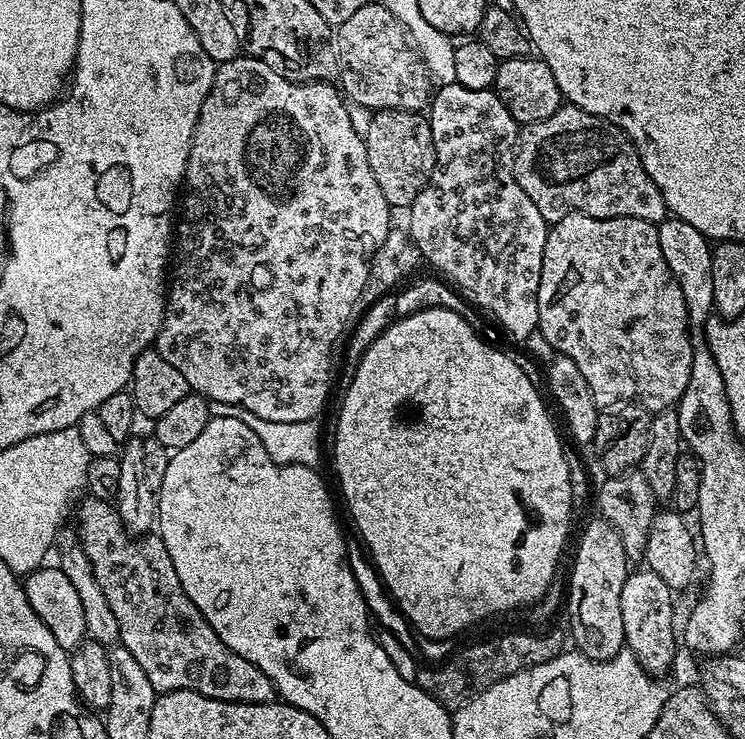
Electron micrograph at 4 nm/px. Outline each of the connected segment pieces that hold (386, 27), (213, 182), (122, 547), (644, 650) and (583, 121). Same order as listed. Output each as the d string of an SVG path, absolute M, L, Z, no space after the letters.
M374 2L370 6L362 6L362 10L350 14L350 18L346 18L346 22L342 22L335 29L334 39L340 71L338 84L349 101L360 103L371 110L385 108L386 110L420 112L429 107L434 95L434 81L428 75L428 68L420 59L420 53L410 43L408 33L404 31L398 18L394 18L394 14L385 4Z
M241 54L235 60L228 60L226 63L219 65L214 78L214 86L210 90L210 94L206 98L206 102L202 102L202 110L198 114L198 122L196 129L192 135L192 145L190 146L190 158L186 162L186 174L184 175L184 183L182 185L182 208L184 204L184 217L178 220L178 235L175 237L174 244L184 256L175 257L174 268L176 264L176 281L169 283L166 288L166 299L164 301L164 321L160 327L160 333L156 335L155 349L162 354L162 358L166 358L166 362L170 362L170 366L175 366L182 373L182 378L186 378L189 389L195 395L204 397L205 400L212 404L229 404L230 406L238 406L250 410L250 414L258 414L258 418L266 418L270 422L306 422L307 420L317 419L324 408L324 403L328 400L328 371L331 370L332 364L328 361L328 355L332 352L332 347L336 344L336 339L340 335L345 335L346 329L349 327L348 319L352 316L352 311L358 308L360 304L360 295L366 286L366 278L368 277L368 264L372 261L372 256L378 250L378 246L382 246L382 238L386 238L386 234L390 230L388 224L388 215L390 209L386 198L382 198L382 190L378 187L378 182L374 182L374 174L370 170L370 162L368 161L368 151L364 145L364 138L354 130L353 123L347 114L347 103L345 97L341 95L335 87L328 82L297 82L282 78L282 74L278 74L274 70L270 70L270 66L266 66L266 62L255 60L253 56Z
M91 498L82 500L76 512L75 535L86 558L90 558L94 578L98 578L102 594L106 594L106 602L110 602L114 618L118 618L119 643L130 650L130 654L134 654L138 666L142 666L146 678L150 678L150 686L154 686L160 694L190 690L222 702L273 703L277 699L274 682L270 682L270 678L266 678L266 674L262 674L254 662L246 662L242 654L234 654L234 650L230 650L230 646L226 646L226 642L222 642L220 635L212 629L210 622L206 622L202 610L190 602L186 590L182 590L182 582L178 582L178 570L174 570L174 562L170 562L170 550L166 550L164 539L159 534L133 538L109 501Z
M647 570L629 571L622 586L622 630L627 651L638 658L638 662L652 676L663 677L663 672L676 660L678 648L678 620L672 605L674 590L658 578L658 574Z
M562 106L550 118L542 118L542 122L523 125L512 156L512 172L518 186L526 190L526 198L538 206L538 214L549 222L566 218L572 212L603 220L619 216L642 218L654 225L659 225L666 216L662 194L646 174L631 138L618 126L581 108Z

